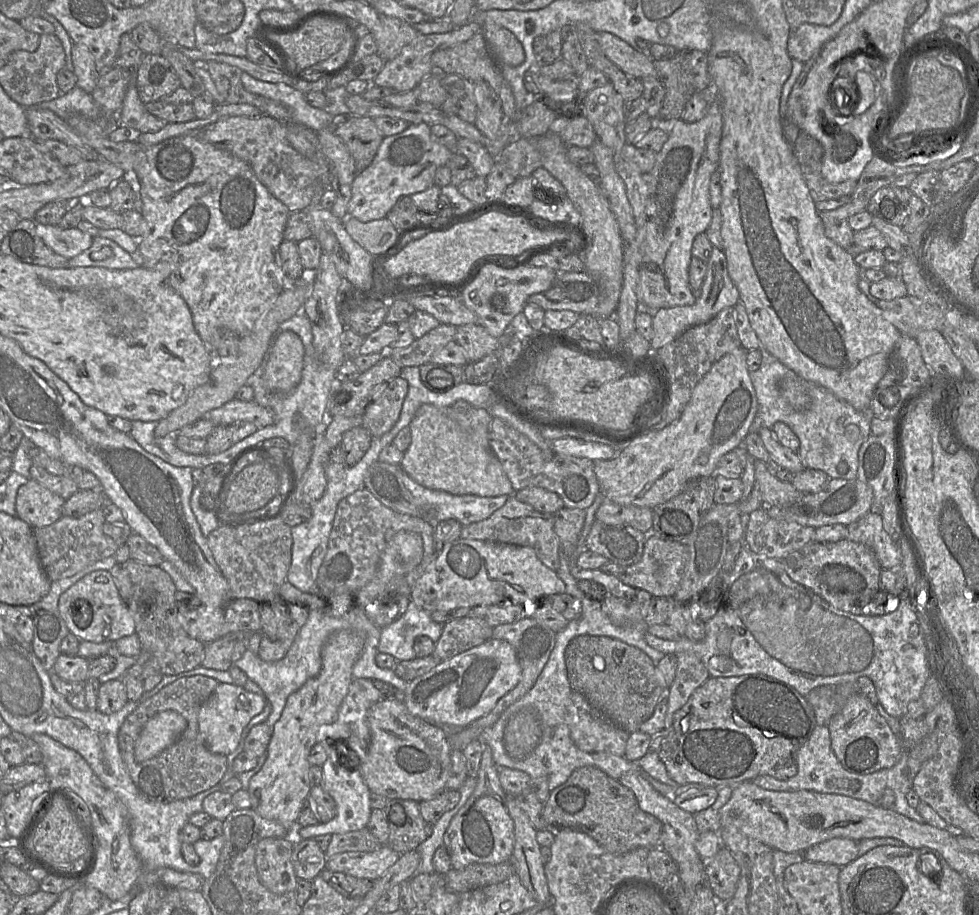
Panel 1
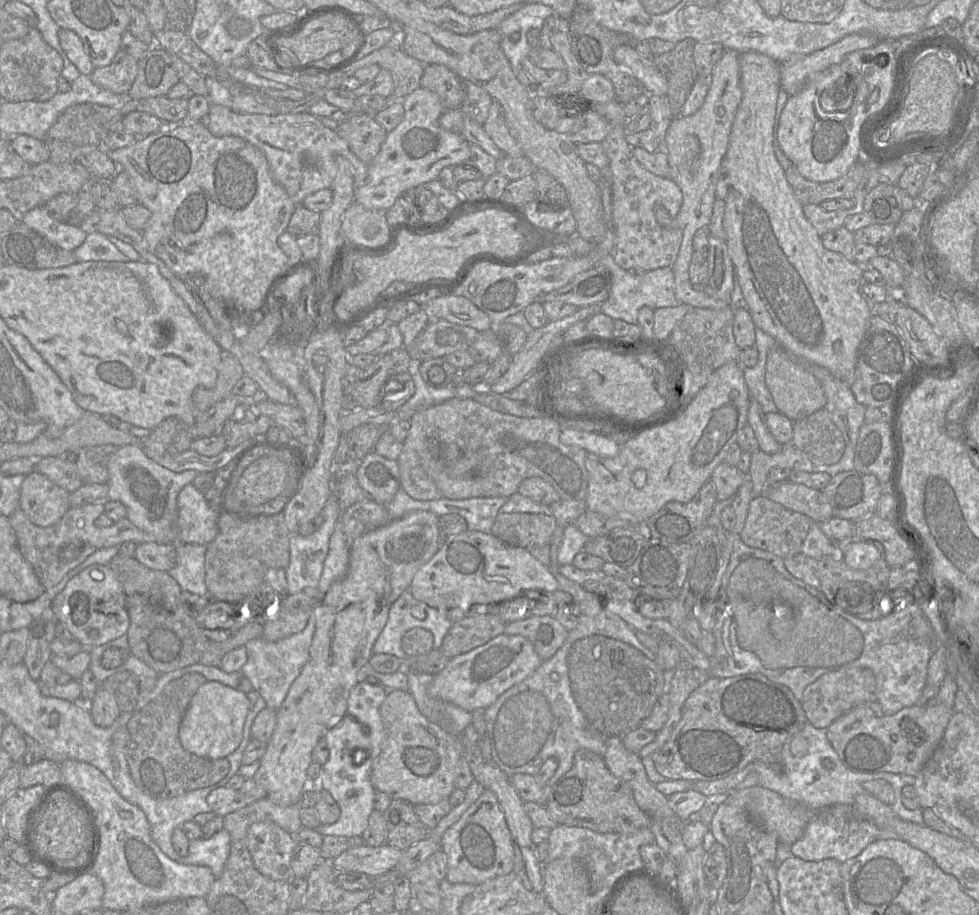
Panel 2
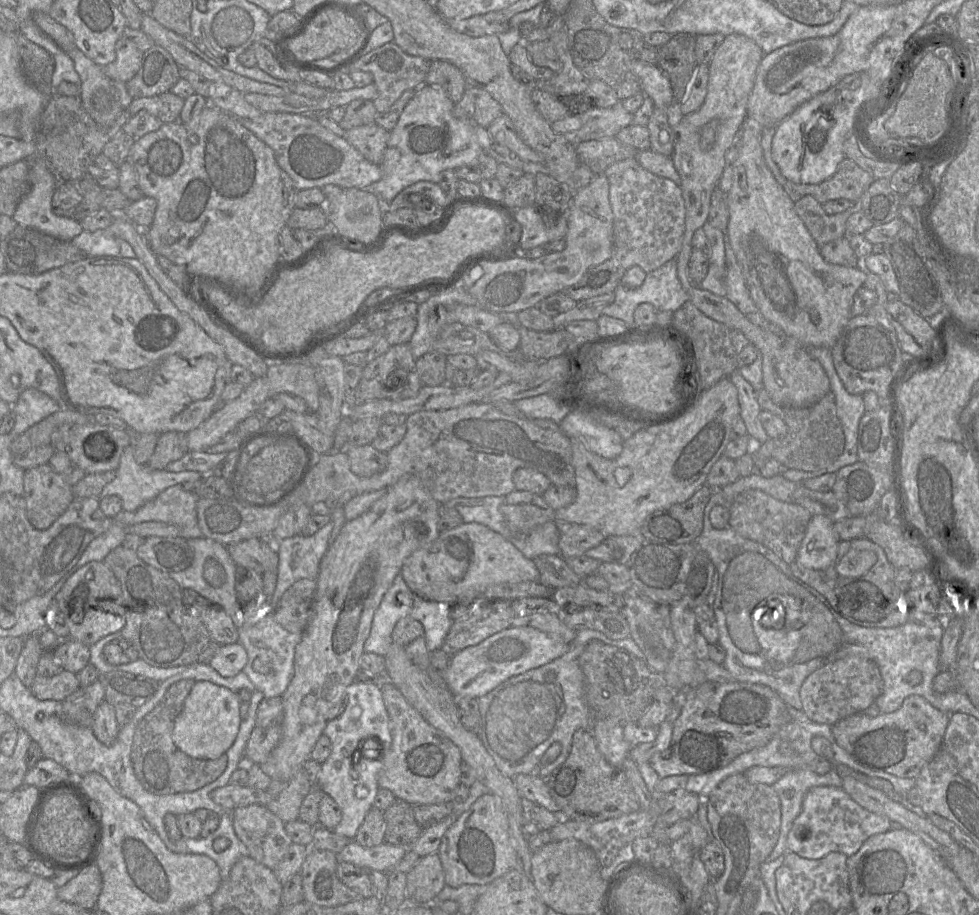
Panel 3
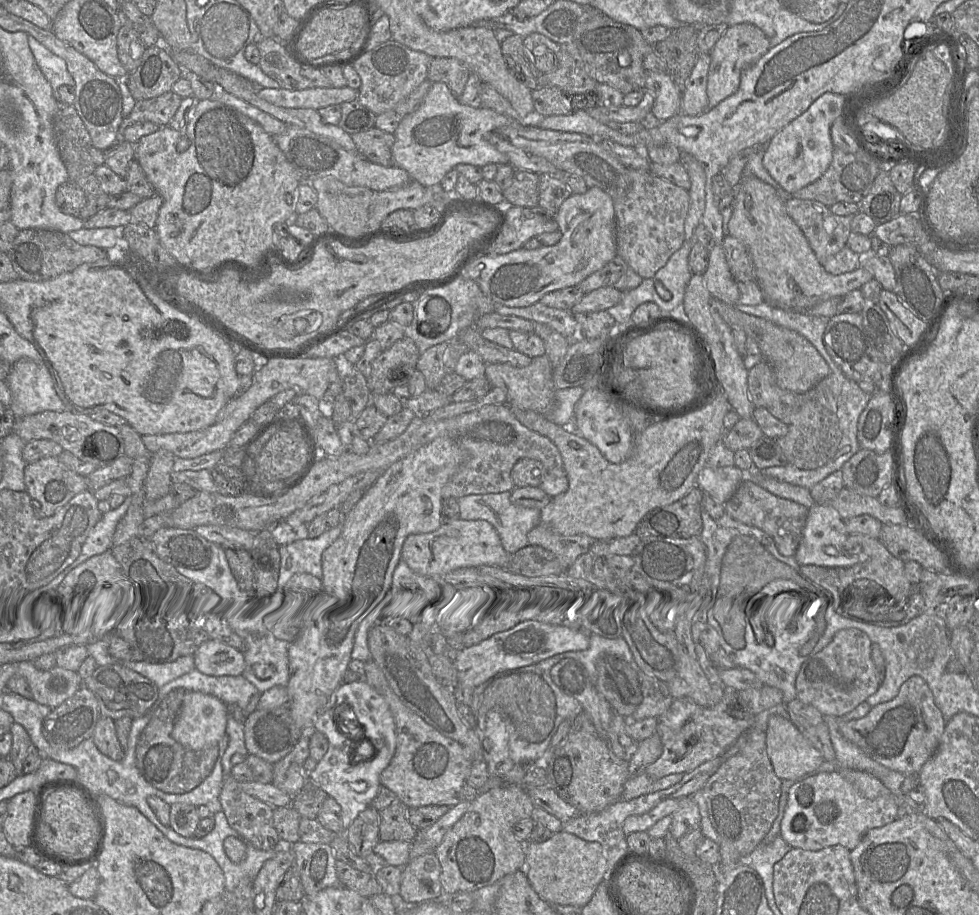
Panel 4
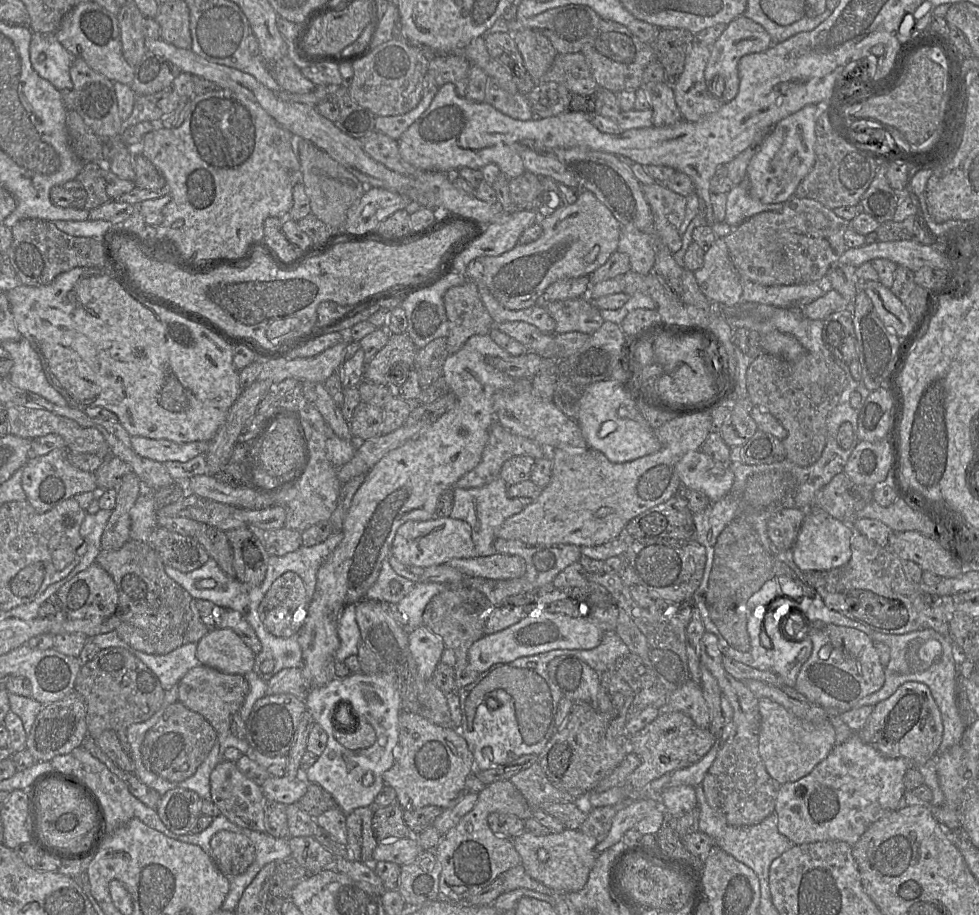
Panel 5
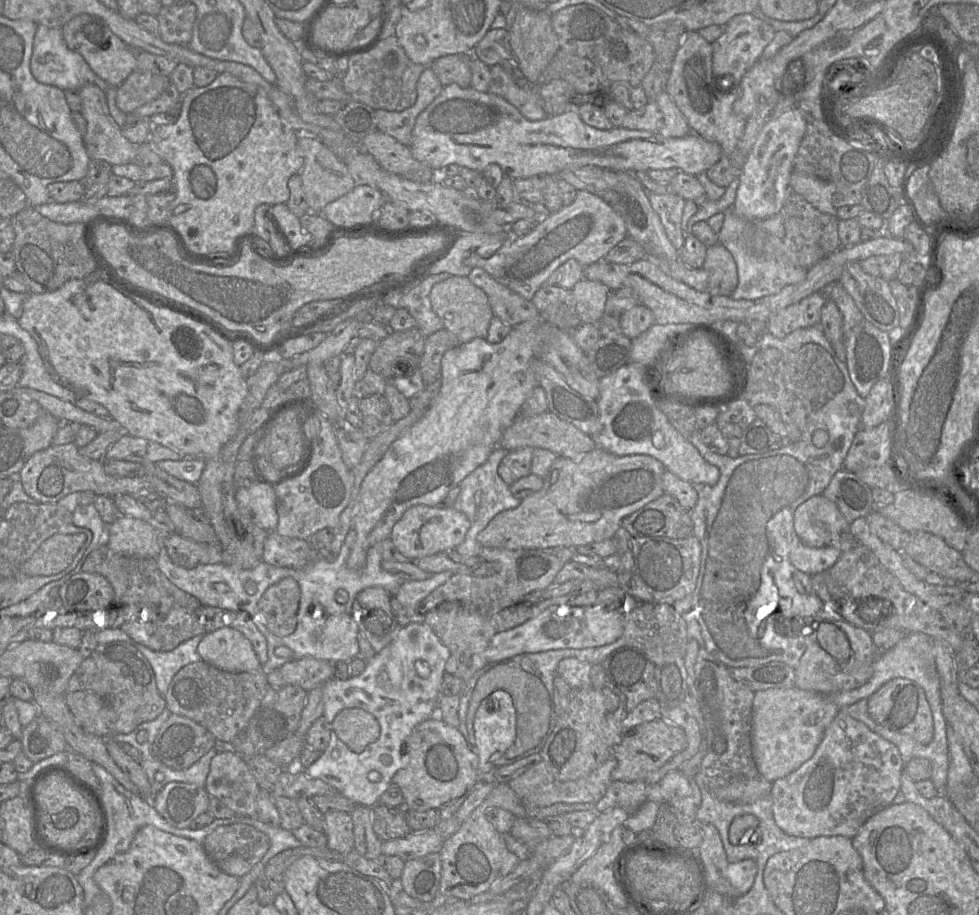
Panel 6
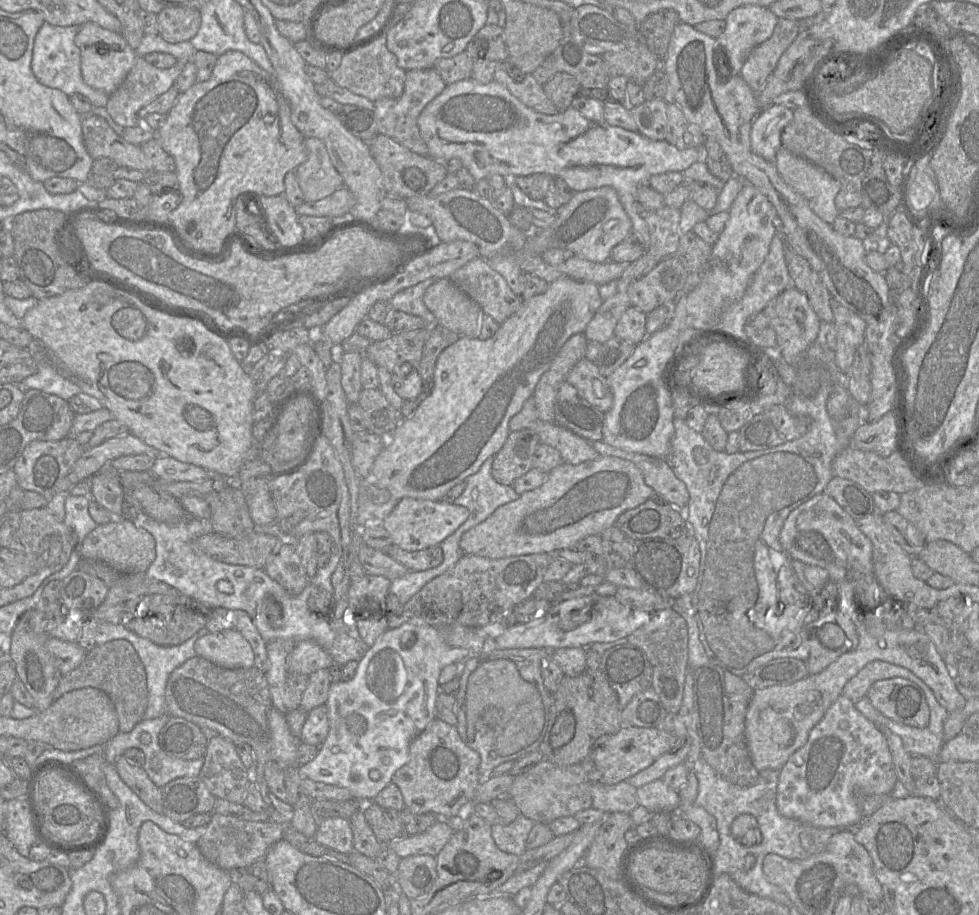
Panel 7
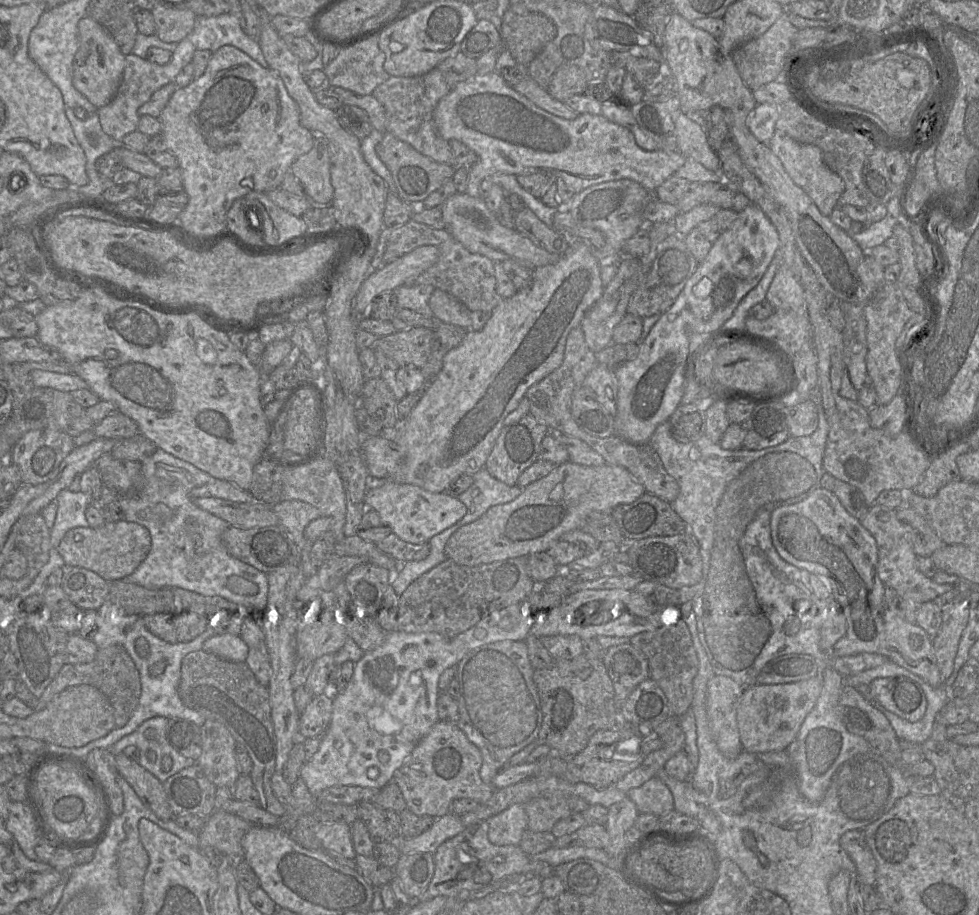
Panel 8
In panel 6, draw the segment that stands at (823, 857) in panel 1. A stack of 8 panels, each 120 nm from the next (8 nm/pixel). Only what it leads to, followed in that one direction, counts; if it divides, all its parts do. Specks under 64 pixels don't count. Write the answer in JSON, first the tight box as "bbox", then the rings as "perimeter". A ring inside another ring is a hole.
{"bbox":[772,710,905,840],"perimeter":[[[839,710],[813,756],[789,775],[772,783],[774,820],[779,828],[792,836],[810,840],[820,836],[844,836],[853,840],[874,814],[893,804],[901,788],[905,765],[894,744],[850,717],[844,710]]]}

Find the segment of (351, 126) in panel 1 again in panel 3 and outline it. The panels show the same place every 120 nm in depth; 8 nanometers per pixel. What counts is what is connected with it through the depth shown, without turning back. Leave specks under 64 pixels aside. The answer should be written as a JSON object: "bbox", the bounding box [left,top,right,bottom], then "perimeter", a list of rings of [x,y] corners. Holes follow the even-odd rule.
{"bbox":[343,122,390,165],"perimeter":[[[373,122],[347,130],[343,137],[368,161],[381,165],[390,132]]]}

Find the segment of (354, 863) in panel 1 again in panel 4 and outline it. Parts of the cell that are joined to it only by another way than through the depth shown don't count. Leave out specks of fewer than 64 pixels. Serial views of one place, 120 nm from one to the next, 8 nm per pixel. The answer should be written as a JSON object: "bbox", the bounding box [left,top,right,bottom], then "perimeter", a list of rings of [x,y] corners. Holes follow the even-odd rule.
{"bbox":[363,841,411,868],"perimeter":[[[379,841],[363,858],[373,868],[397,866],[403,868],[409,861],[411,842]]]}

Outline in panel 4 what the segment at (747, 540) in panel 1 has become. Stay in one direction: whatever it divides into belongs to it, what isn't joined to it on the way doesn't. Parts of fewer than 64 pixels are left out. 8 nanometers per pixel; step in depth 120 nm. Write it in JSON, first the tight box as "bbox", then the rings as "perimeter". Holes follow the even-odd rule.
{"bbox":[724,479,808,556],"perimeter":[[[744,479],[724,504],[725,513],[745,525],[758,528],[774,542],[783,556],[794,556],[801,539],[808,508],[777,497],[749,479]]]}

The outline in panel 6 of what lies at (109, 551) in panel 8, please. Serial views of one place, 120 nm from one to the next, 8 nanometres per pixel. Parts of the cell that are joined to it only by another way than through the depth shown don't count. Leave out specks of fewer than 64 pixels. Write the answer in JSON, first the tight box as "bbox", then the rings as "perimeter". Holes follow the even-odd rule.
{"bbox":[105,516,160,558],"perimeter":[[[119,516],[107,526],[105,545],[120,554],[157,558],[160,533],[149,523],[129,516]]]}

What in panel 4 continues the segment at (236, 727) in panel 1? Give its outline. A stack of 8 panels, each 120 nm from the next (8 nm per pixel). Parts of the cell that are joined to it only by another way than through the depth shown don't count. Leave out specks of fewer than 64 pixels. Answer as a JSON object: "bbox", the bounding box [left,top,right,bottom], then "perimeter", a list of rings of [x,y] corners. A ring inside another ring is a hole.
{"bbox":[172,691,229,750],"perimeter":[[[200,691],[186,692],[172,737],[183,746],[201,750],[218,745],[226,735],[229,706]]]}

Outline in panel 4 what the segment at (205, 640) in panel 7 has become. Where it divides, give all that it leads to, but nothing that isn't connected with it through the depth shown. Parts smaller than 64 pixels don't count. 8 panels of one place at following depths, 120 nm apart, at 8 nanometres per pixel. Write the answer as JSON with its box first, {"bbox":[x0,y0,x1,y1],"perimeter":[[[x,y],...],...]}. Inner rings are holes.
{"bbox":[194,638,245,676],"perimeter":[[[210,638],[194,654],[195,668],[211,676],[237,676],[245,670],[244,653],[226,642]]]}

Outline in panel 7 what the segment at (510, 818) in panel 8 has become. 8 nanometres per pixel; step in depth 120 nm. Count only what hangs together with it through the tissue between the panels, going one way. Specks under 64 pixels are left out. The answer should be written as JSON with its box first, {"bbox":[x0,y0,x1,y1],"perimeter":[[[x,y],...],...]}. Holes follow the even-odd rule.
{"bbox":[491,814,535,856],"perimeter":[[[520,814],[510,824],[491,825],[496,846],[503,852],[522,856],[527,850],[526,841],[535,822]]]}

